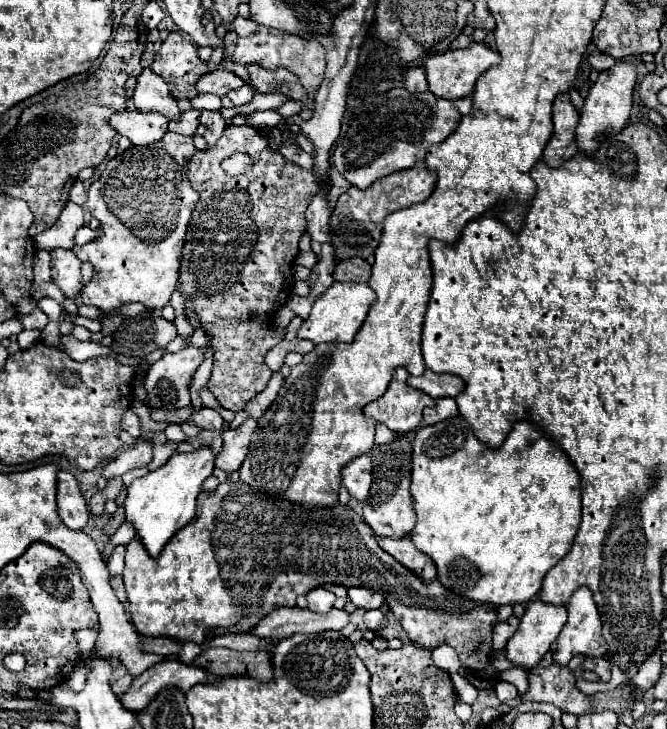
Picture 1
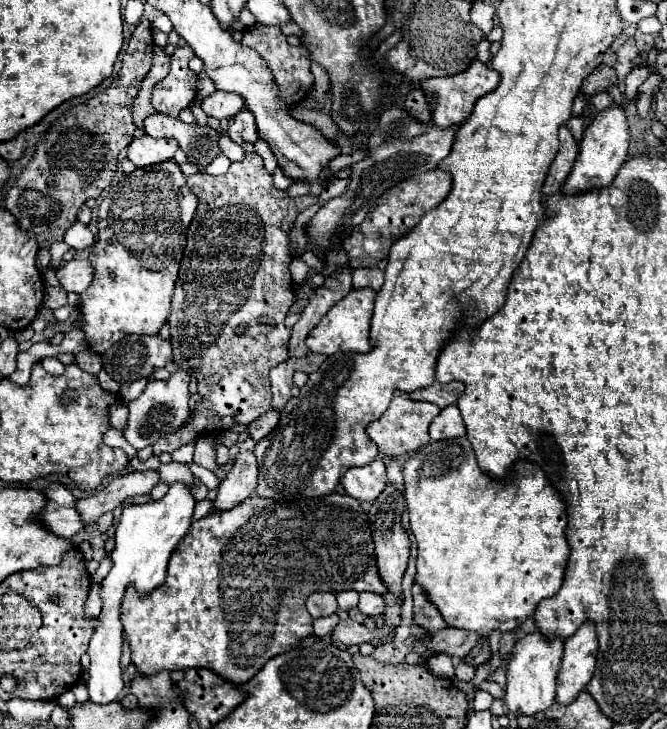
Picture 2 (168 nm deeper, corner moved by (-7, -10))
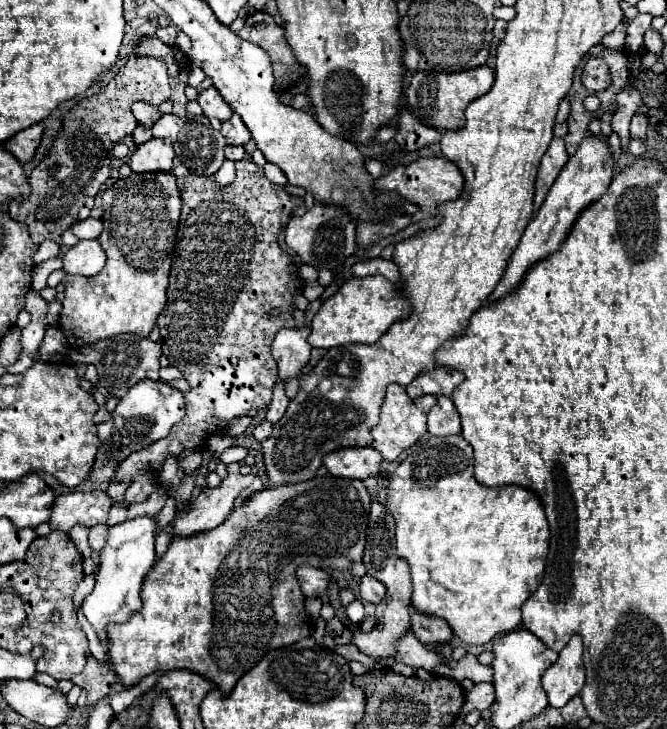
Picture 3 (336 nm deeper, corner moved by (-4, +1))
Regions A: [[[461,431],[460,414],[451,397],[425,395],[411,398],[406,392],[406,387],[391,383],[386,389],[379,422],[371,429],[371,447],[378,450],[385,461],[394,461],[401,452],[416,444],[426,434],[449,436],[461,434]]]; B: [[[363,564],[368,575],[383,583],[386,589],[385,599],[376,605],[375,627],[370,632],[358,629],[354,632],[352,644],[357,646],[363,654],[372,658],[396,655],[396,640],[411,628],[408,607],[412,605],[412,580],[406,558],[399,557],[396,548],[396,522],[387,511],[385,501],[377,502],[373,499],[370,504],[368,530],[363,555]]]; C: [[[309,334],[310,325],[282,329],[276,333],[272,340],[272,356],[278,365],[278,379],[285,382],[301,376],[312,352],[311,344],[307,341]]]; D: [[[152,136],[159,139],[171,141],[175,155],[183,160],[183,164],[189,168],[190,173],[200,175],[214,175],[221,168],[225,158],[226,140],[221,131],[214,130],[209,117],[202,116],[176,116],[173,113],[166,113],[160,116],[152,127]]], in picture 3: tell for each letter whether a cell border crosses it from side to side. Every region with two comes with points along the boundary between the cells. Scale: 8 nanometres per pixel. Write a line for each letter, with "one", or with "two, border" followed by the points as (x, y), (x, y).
A: two, border (437, 397), (426, 414), (427, 433)
B: one
C: one
D: one

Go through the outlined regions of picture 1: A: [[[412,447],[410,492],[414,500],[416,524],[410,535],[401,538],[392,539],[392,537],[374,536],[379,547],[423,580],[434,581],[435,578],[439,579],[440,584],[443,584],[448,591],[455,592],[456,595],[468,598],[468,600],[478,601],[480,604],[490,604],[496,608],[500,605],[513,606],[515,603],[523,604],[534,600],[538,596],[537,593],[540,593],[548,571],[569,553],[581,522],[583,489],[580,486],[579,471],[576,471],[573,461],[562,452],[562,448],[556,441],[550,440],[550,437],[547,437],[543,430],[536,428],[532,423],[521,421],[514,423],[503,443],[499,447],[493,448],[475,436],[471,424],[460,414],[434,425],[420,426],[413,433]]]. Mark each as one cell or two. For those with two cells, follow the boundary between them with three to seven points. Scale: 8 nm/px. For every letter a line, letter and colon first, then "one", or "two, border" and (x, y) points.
A: two, border (410, 535), (414, 546), (419, 551), (422, 551), (435, 565), (436, 578)

